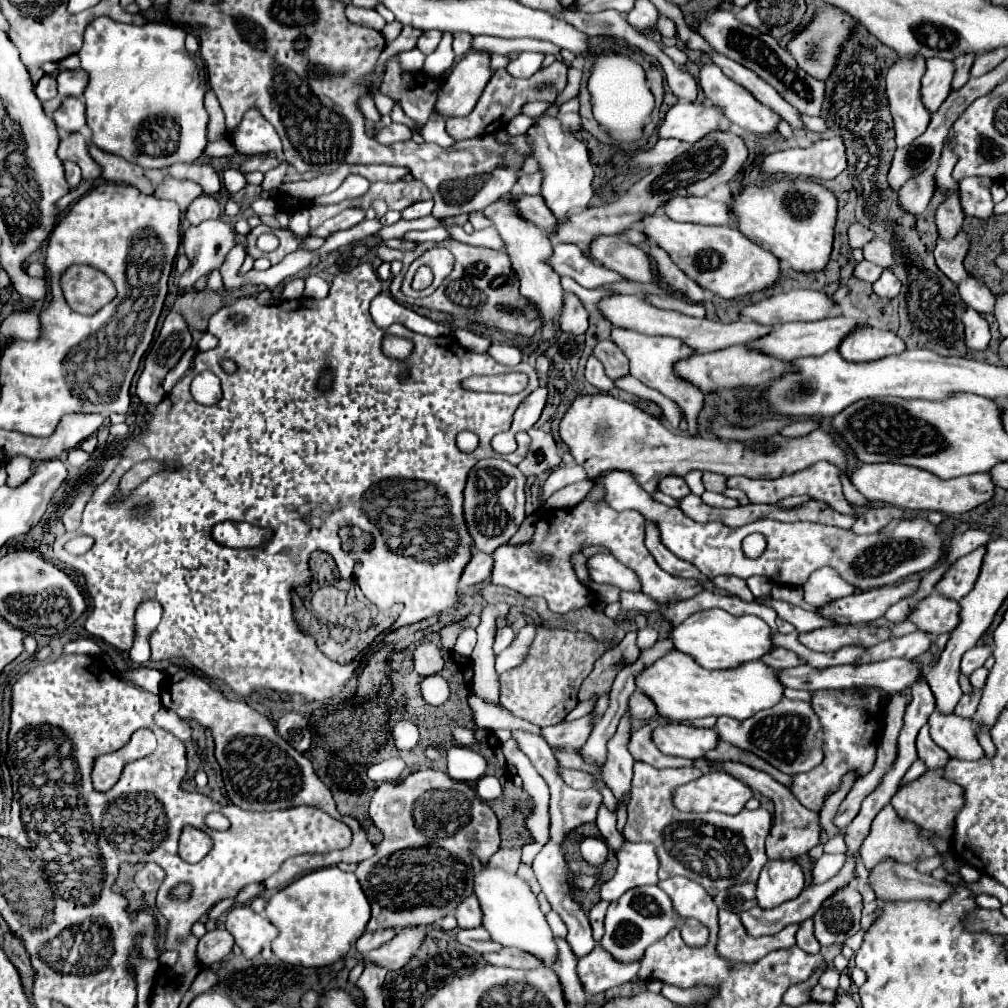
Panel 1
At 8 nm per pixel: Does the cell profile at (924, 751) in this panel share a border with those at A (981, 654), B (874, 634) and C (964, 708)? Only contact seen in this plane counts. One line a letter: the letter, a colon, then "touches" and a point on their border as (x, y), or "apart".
A: apart
B: apart
C: apart

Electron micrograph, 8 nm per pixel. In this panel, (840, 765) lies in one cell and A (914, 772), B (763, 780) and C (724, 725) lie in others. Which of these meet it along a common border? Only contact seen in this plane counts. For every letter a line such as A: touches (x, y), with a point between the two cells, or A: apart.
A: apart
B: touches (800, 802)
C: touches (821, 742)

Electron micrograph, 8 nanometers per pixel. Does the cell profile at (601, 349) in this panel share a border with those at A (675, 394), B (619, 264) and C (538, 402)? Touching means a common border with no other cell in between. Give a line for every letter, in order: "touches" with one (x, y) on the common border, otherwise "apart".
A: touches (622, 353)
B: apart
C: apart

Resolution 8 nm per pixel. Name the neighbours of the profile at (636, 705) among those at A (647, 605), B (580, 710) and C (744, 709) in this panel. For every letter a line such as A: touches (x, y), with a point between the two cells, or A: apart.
A: apart
B: apart
C: touches (651, 698)

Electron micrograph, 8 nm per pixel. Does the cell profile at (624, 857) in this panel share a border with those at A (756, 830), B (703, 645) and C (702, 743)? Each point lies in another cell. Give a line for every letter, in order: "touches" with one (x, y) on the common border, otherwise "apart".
A: touches (655, 852)
B: apart
C: apart

